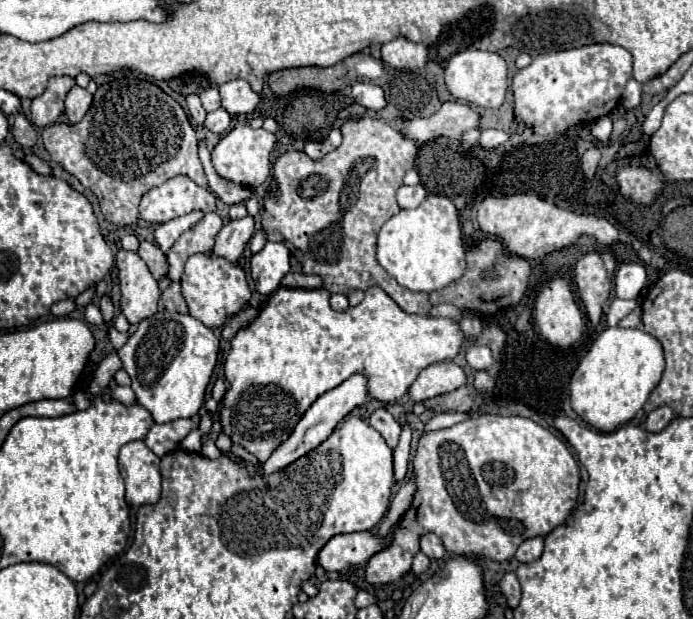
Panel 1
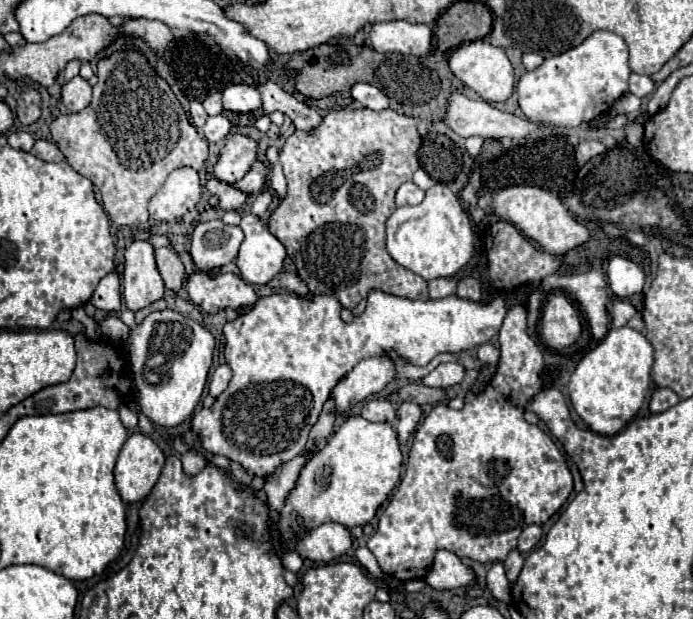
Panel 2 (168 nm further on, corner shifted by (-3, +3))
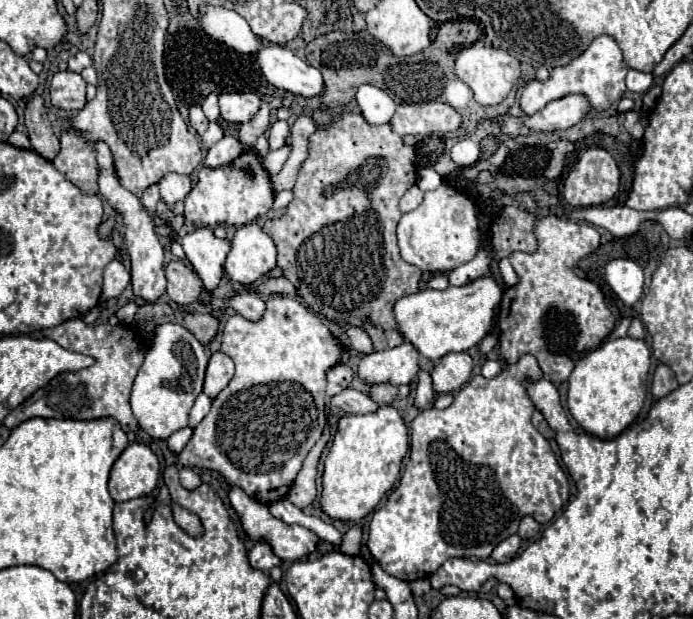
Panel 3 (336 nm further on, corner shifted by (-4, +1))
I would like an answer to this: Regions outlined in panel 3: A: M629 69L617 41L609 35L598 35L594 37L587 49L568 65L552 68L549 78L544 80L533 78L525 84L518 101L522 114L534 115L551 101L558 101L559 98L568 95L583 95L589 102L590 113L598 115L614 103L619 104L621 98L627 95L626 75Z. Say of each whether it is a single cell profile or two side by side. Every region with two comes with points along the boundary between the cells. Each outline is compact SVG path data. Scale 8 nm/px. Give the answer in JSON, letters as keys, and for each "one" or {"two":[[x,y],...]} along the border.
{"A":"one"}

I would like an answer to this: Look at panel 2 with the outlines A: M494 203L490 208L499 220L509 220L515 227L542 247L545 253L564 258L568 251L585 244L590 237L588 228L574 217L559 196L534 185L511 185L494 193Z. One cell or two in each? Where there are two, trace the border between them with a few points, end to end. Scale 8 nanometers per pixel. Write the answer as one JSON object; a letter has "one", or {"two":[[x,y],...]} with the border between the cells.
{"A":"one"}

